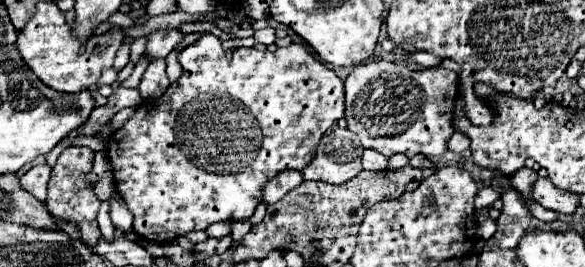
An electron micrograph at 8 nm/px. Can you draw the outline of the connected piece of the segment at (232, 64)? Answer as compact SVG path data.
M201 35L195 43L191 43L189 47L181 49L177 55L177 61L183 67L183 75L169 85L167 93L155 101L145 101L137 107L135 115L121 127L117 129L111 139L109 139L109 161L113 167L113 175L115 175L115 189L121 195L121 199L125 201L127 209L133 213L135 221L133 221L133 231L139 233L141 237L155 241L155 243L163 243L163 241L173 241L181 235L187 235L191 231L199 231L199 229L207 229L211 223L217 221L239 221L239 219L249 219L255 211L255 207L261 203L261 187L275 177L279 171L285 169L303 169L305 165L311 163L315 149L323 137L323 133L339 119L345 115L345 97L343 97L343 81L335 75L333 69L329 69L325 63L317 61L303 45L289 45L289 47L281 47L281 49L265 49L259 51L255 47L237 47L231 51L231 55L227 55L227 51L223 49L223 41L215 35Z

